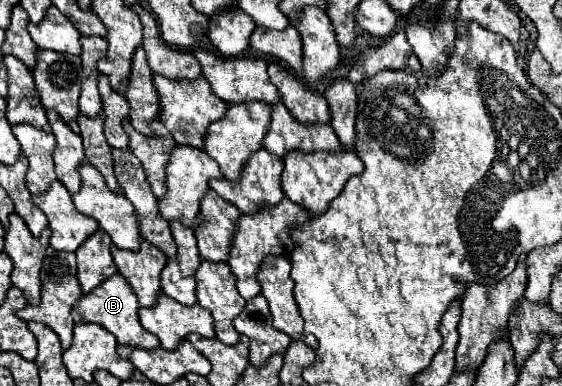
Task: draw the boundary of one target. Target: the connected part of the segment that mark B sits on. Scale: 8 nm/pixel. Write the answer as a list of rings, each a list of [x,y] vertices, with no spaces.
[[[115,272],[111,278],[107,278],[103,284],[99,284],[95,290],[91,290],[91,294],[83,294],[71,308],[71,316],[75,322],[95,322],[101,324],[103,328],[107,328],[119,344],[131,344],[131,346],[139,346],[139,348],[157,348],[159,346],[159,338],[153,336],[151,332],[147,332],[137,316],[137,298],[131,290],[131,286],[127,284],[127,280]]]

